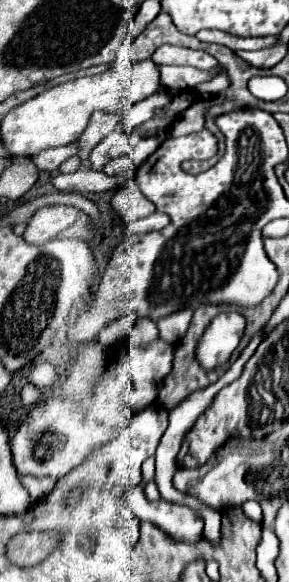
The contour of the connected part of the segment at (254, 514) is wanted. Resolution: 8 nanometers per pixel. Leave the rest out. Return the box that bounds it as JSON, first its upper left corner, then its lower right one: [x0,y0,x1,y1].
[240,500,262,522]

